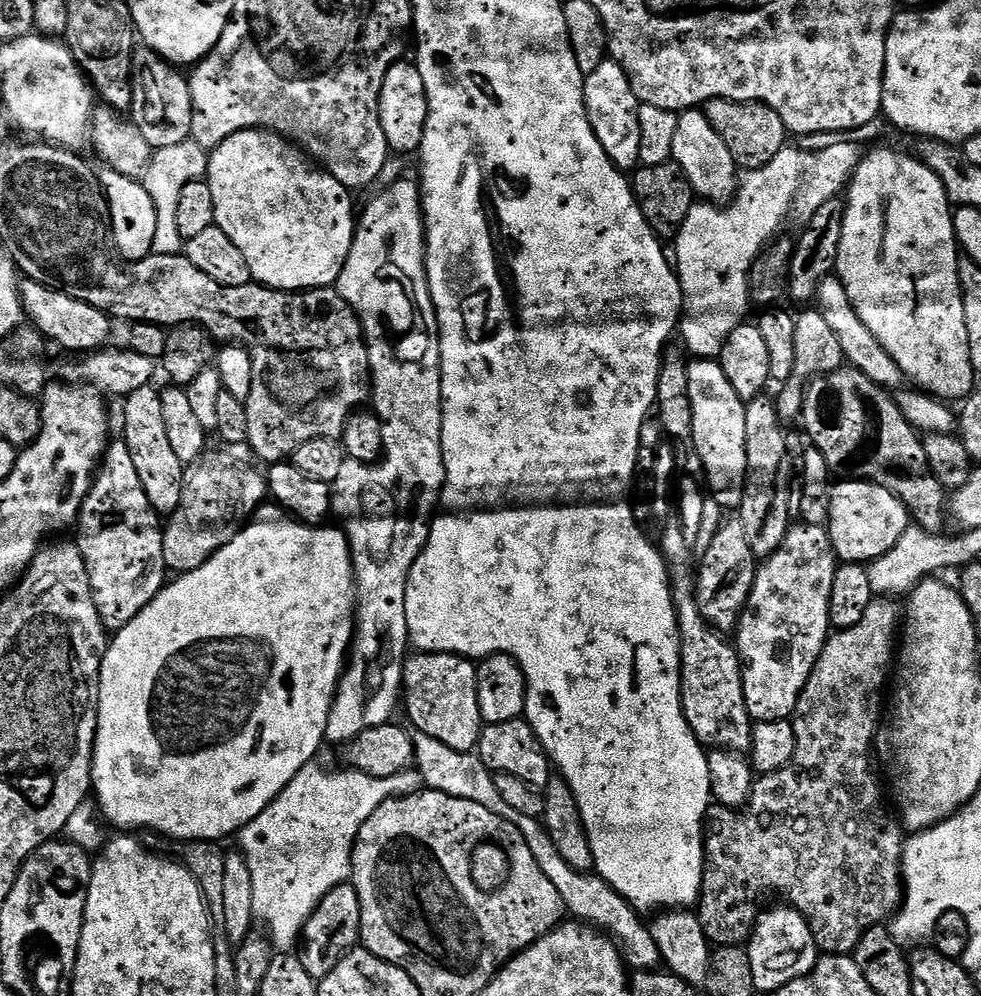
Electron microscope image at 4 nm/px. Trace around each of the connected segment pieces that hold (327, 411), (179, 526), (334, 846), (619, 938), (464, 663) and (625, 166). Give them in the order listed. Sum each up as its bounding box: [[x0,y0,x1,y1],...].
[[111,254,370,466],[164,450,266,573],[238,767,402,954],[517,817,658,969],[402,652,482,752],[584,59,642,170]]

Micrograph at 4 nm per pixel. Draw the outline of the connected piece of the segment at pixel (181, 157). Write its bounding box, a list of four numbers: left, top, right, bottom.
[142,139,209,255]

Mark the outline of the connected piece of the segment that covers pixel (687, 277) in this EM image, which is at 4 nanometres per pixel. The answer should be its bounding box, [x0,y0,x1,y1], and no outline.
[674,139,862,360]

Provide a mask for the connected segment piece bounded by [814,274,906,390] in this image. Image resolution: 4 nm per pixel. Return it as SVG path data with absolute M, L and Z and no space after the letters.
M829 274L821 282L816 290L814 304L822 314L822 318L826 318L830 330L834 330L838 343L842 346L844 359L851 367L864 373L866 377L885 390L893 390L892 388L896 387L899 389L901 387L899 384L905 383L906 378L898 370L894 360L886 354L886 350L878 342L878 338L874 338L874 334L870 334L870 330L866 330L866 322L862 322L862 318L858 318L858 310L854 310L850 294L846 294L846 286L842 286L839 276Z

